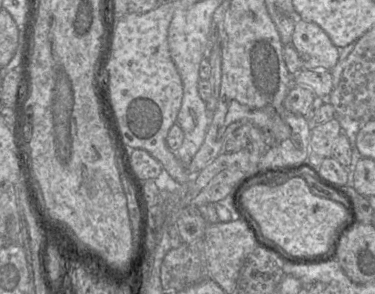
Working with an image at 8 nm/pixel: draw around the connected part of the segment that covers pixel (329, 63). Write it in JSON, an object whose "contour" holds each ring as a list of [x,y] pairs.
{"contour":[[[297,19],[291,44],[300,57],[303,69],[331,70],[338,61],[339,49],[315,23]]]}

